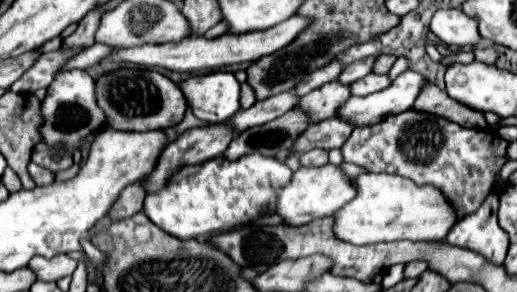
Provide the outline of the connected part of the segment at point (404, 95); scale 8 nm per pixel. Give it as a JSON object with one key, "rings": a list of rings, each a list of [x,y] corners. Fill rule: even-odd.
{"rings":[[[406,69],[398,79],[384,91],[372,93],[368,97],[350,97],[340,107],[340,117],[352,117],[358,125],[374,125],[384,121],[386,115],[396,115],[410,109],[424,87],[426,79],[420,73]]]}

